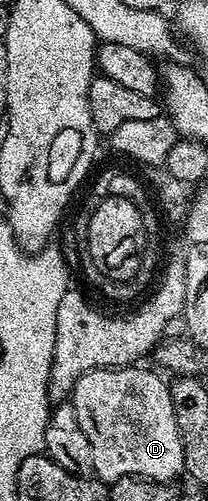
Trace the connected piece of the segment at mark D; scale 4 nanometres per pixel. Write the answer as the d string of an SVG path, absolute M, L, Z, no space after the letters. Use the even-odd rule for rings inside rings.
M134 365L120 369L89 371L75 383L69 403L73 406L77 423L91 445L92 472L104 483L112 483L125 476L149 479L158 483L171 483L184 472L185 451L181 431L175 421L169 383L161 380L156 370L144 371L144 366Z

